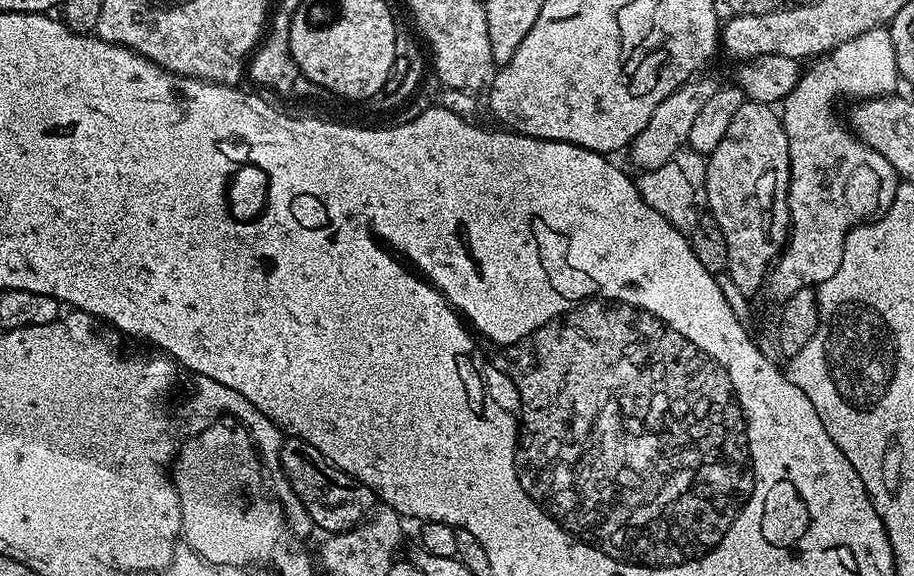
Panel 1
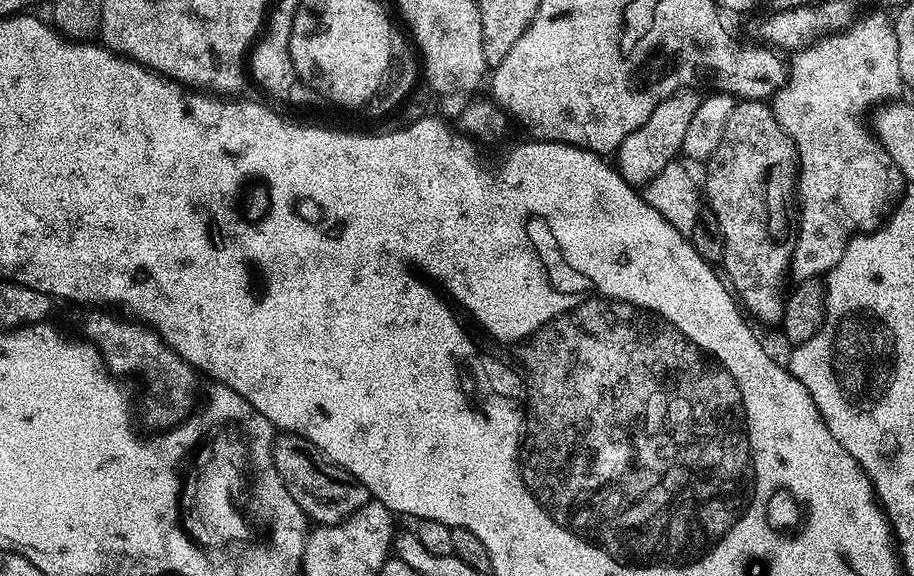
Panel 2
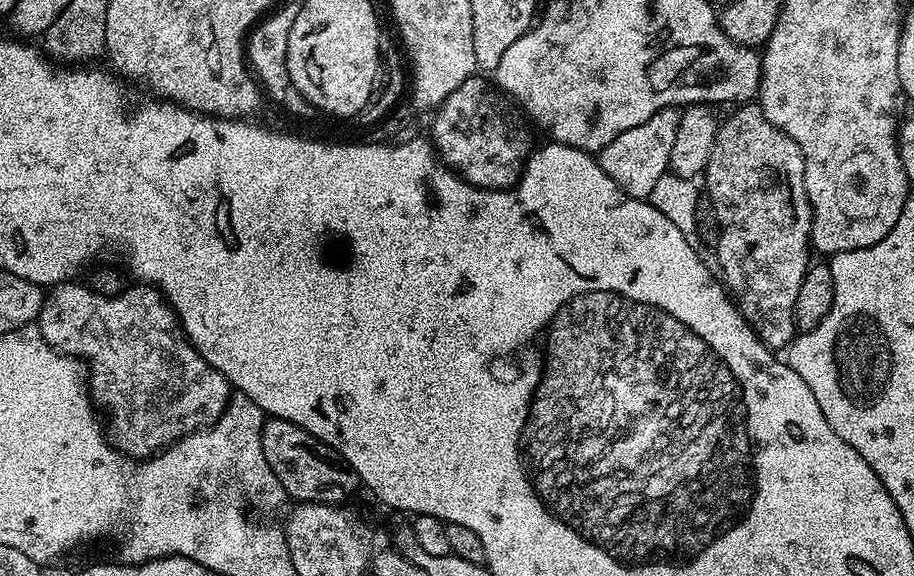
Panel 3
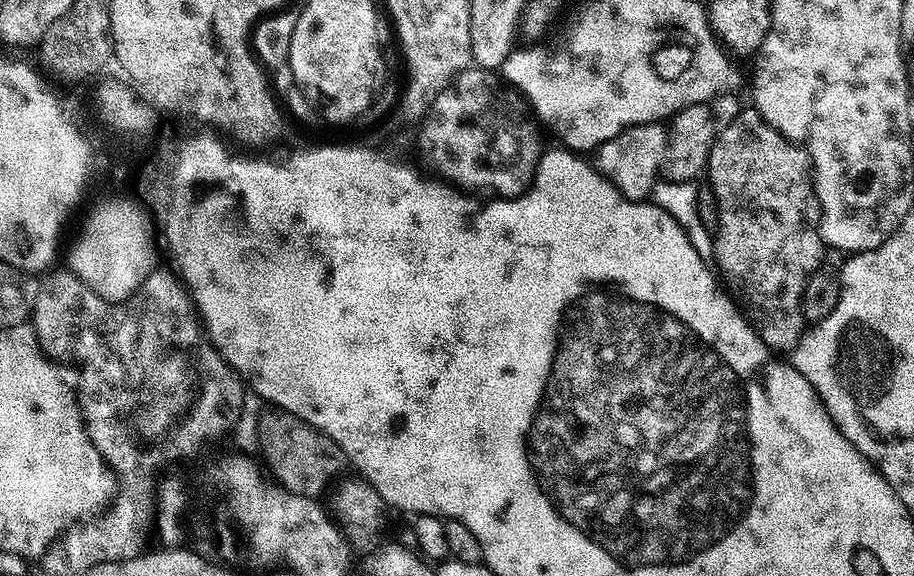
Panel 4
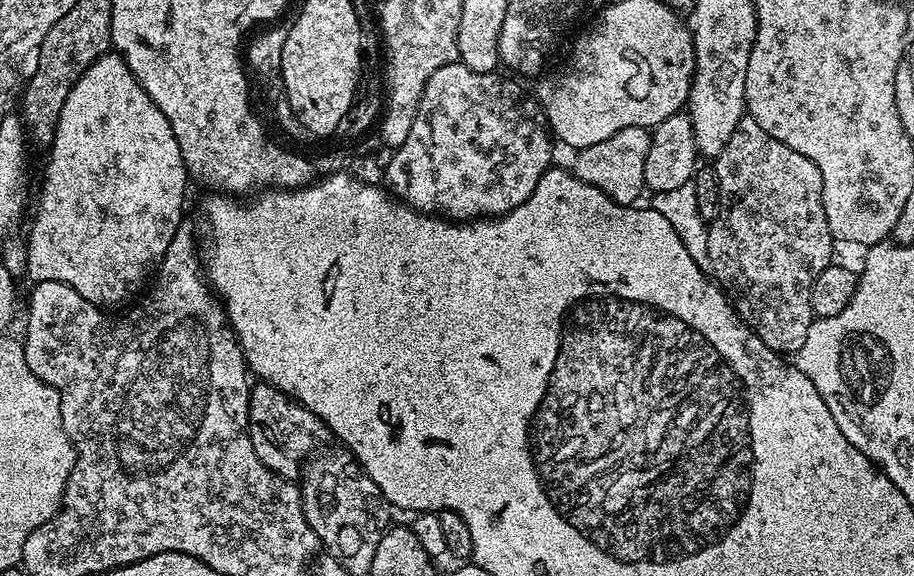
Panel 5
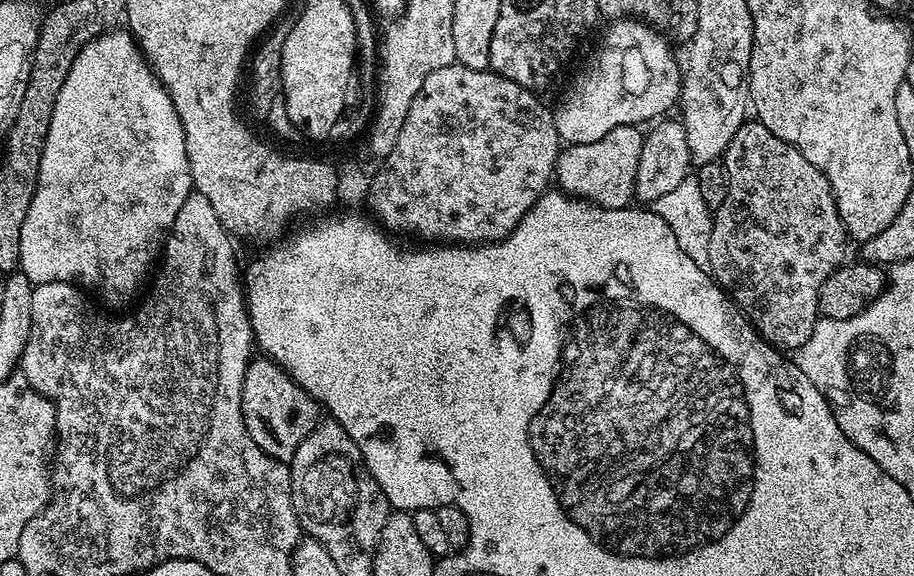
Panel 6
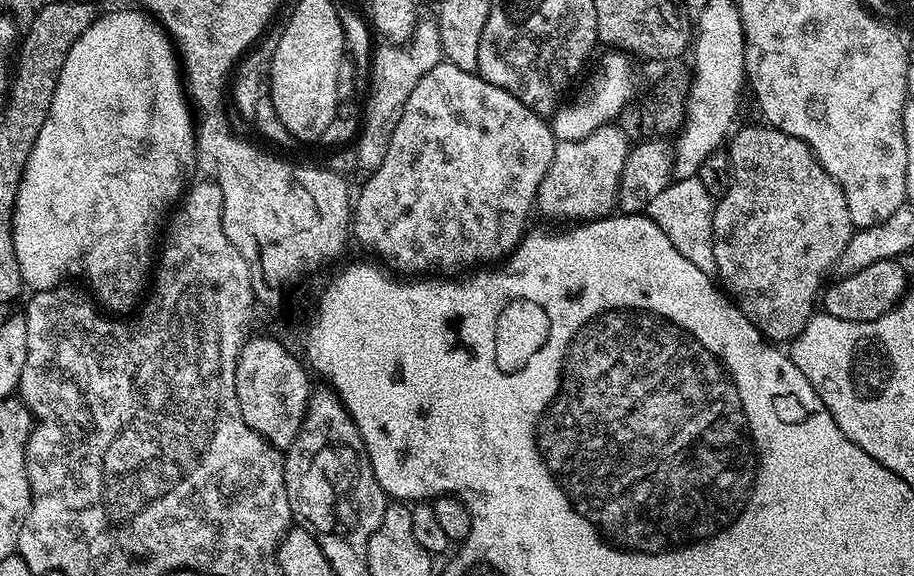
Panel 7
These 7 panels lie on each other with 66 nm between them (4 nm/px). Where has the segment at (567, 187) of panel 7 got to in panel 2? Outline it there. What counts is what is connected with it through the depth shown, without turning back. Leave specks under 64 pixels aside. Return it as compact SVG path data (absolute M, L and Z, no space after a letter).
M692 91L675 92L670 98L666 98L650 114L650 118L646 118L646 122L642 122L642 126L634 130L634 134L630 134L620 143L614 153L614 167L627 184L648 184L658 174L662 174L662 170L669 168L675 161L672 160L675 156L681 155L682 138L686 138L686 130L690 127L690 121L694 119L694 113L702 99L701 93Z

